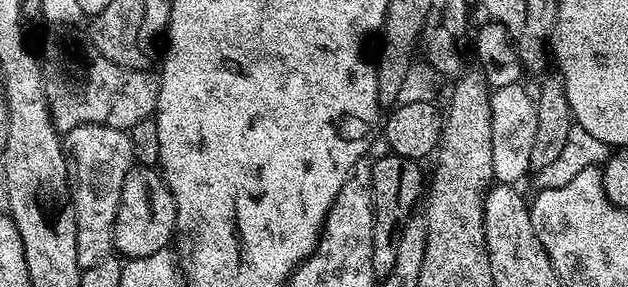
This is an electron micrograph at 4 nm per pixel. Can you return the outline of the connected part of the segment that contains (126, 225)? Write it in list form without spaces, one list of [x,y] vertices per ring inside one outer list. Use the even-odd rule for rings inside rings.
[[[135,166],[123,178],[123,194],[113,227],[113,247],[125,260],[147,258],[170,247],[177,231],[175,198],[153,166]]]

